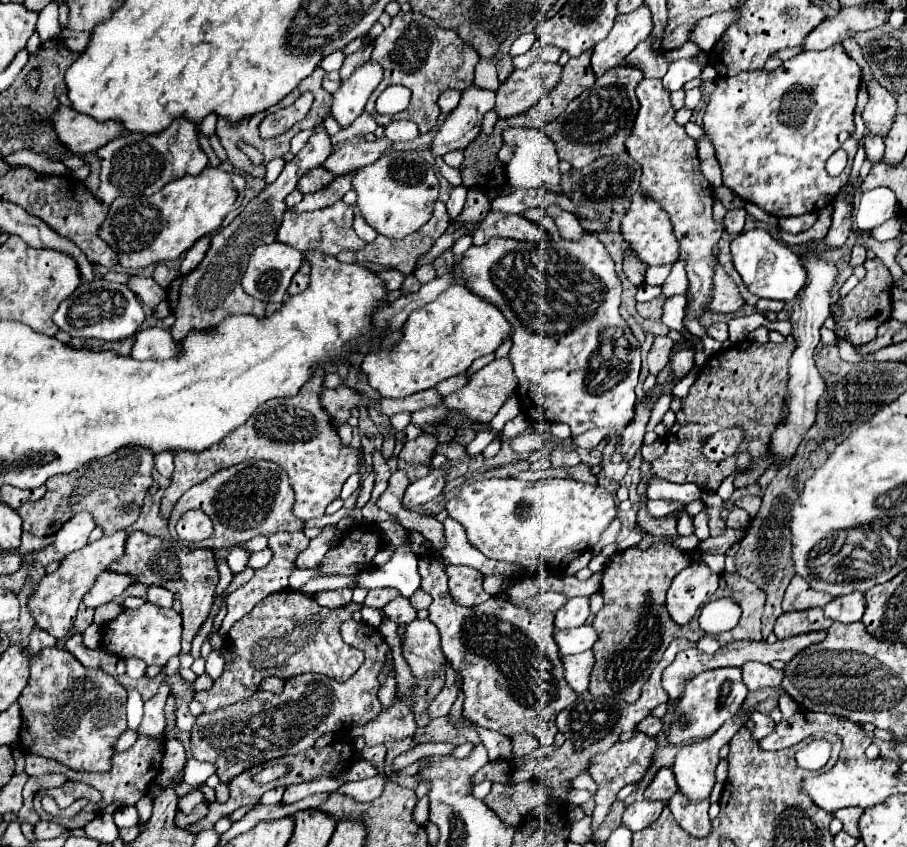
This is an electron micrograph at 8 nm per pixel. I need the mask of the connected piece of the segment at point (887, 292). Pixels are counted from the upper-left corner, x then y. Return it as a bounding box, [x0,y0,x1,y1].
[832,257,891,345]

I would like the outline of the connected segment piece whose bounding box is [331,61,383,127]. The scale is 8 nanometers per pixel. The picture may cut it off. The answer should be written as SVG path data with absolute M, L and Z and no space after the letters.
M367 61L361 69L357 69L347 81L341 83L339 91L333 93L331 115L337 119L341 127L351 125L365 109L367 99L373 89L379 85L383 71L373 61Z

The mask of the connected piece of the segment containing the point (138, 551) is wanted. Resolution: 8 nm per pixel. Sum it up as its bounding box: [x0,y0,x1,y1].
[111,531,219,675]

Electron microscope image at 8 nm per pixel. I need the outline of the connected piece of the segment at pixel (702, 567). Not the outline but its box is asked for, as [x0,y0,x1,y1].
[667,561,719,625]

